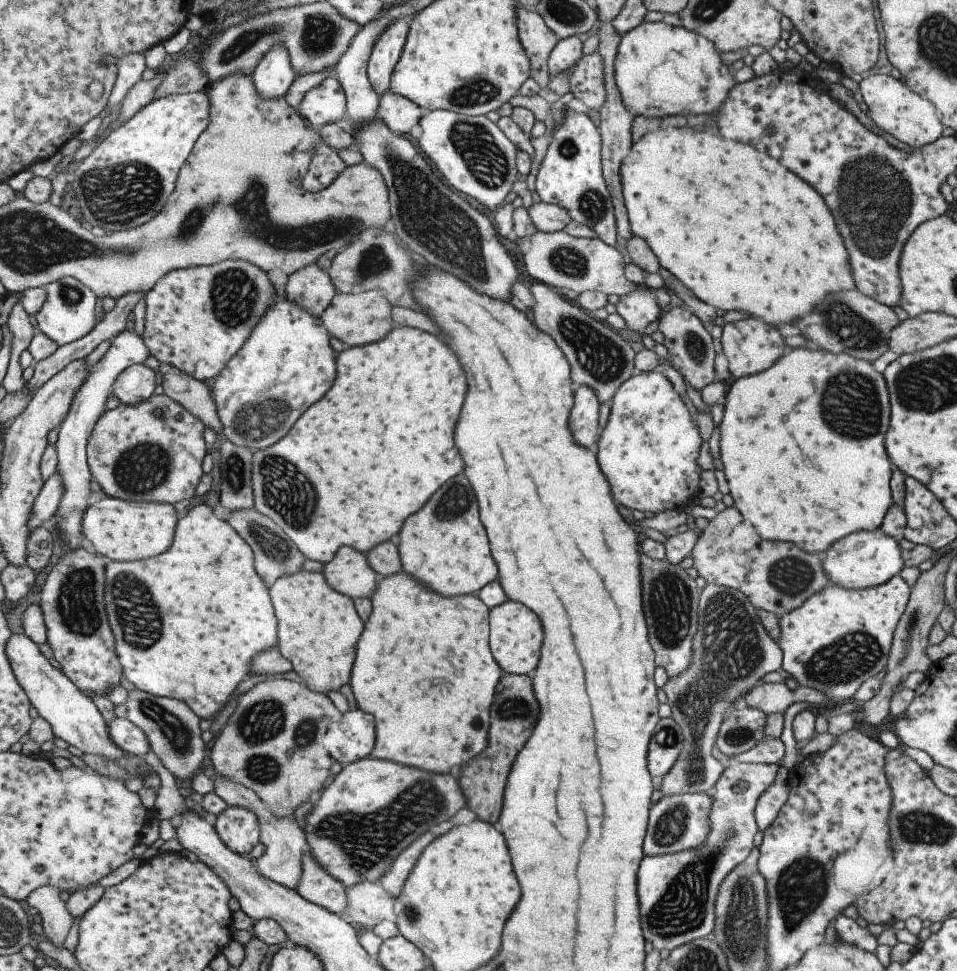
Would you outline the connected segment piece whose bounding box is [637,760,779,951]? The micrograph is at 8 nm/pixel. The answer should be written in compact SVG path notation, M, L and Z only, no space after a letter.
M731 760L728 767L724 768L719 775L714 784L713 793L710 794L713 804L711 804L709 816L707 816L709 834L703 840L703 844L699 844L697 848L687 850L687 852L643 856L643 860L639 862L639 872L637 872L637 898L639 898L639 906L641 906L643 936L645 936L645 940L649 940L653 944L653 948L670 951L692 940L701 939L712 932L713 902L717 888L729 871L743 862L749 854L753 846L753 836L758 829L754 819L754 806L757 798L765 792L765 788L769 788L769 784L775 780L777 770L779 770L779 765Z

